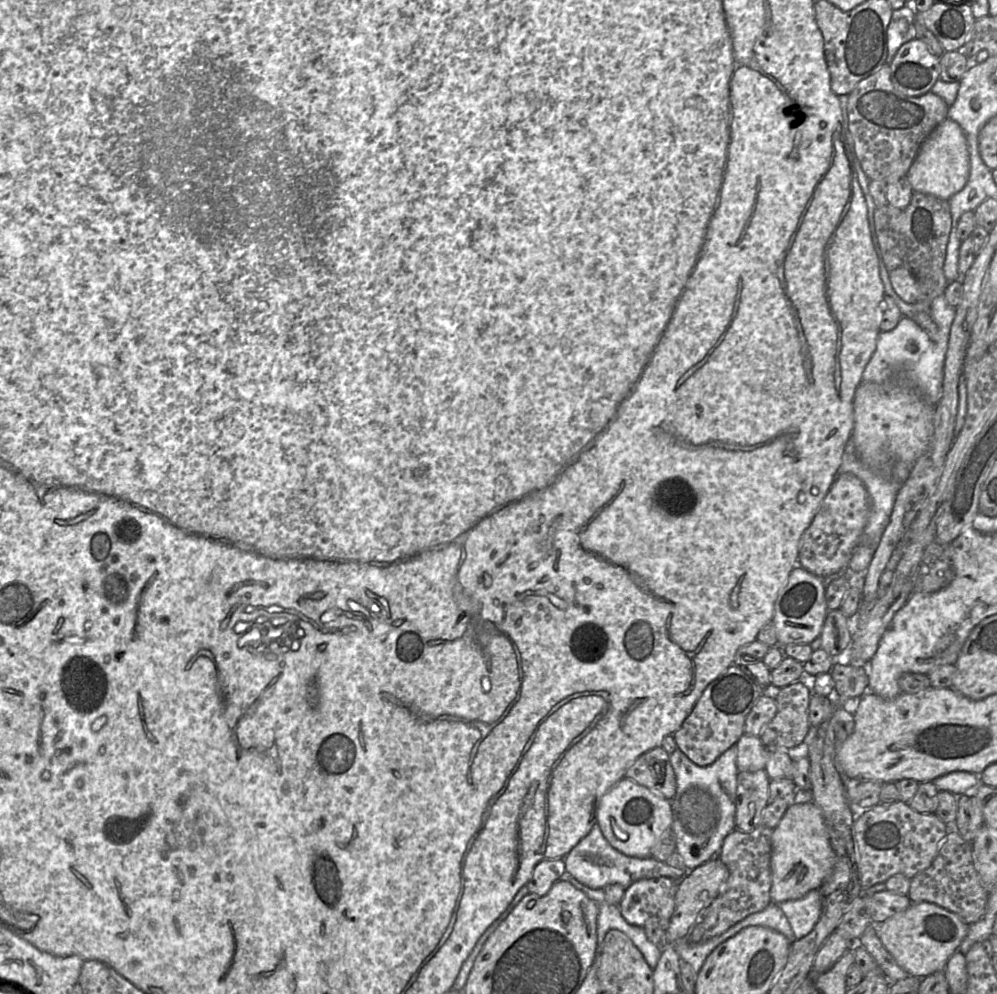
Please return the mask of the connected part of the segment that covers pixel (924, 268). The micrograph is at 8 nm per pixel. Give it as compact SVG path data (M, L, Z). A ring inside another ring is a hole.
M914 192L909 205L898 209L889 203L876 208L874 221L879 246L887 271L906 268L918 281L922 301L931 303L945 293L949 281L943 271L951 231L949 200Z

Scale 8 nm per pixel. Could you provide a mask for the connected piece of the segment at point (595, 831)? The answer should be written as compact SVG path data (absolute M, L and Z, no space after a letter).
M595 824L590 832L574 846L564 858L566 877L572 877L592 889L604 889L610 884L620 884L625 889L634 882L648 878L668 877L680 881L685 871L672 867L653 857L637 858L627 856L614 849Z

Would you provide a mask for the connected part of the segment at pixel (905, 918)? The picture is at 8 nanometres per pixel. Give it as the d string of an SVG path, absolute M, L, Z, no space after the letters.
M929 902L911 903L904 911L874 925L877 936L897 964L909 976L925 978L944 970L948 959L957 951L969 925L955 913Z

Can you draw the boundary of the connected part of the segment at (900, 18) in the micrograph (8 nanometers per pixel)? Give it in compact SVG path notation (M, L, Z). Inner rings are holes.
M907 1L900 9L893 10L887 29L887 57L885 64L890 64L900 46L916 38L916 10L913 1Z

